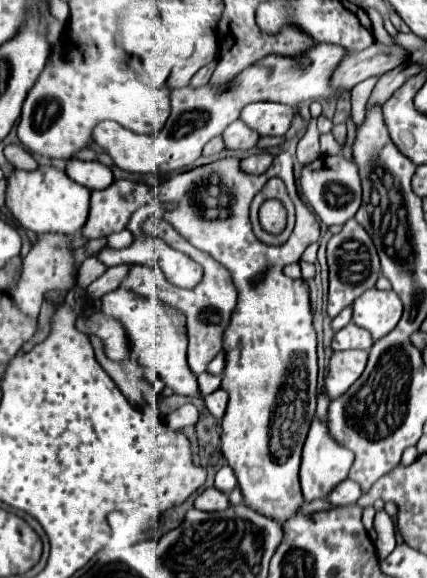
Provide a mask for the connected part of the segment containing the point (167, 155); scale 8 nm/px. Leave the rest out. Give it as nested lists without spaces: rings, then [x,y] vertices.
[[[317,44],[297,56],[269,54],[247,66],[231,80],[219,84],[217,88],[205,84],[199,88],[183,86],[171,90],[171,116],[165,128],[157,134],[135,134],[117,122],[105,120],[95,126],[93,140],[113,158],[115,166],[127,172],[167,174],[173,170],[181,170],[193,160],[197,160],[201,156],[203,146],[211,138],[219,136],[233,120],[237,120],[241,110],[251,102],[281,102],[297,106],[303,100],[339,96],[339,92],[329,88],[329,76],[343,56],[345,50],[331,44]]]

